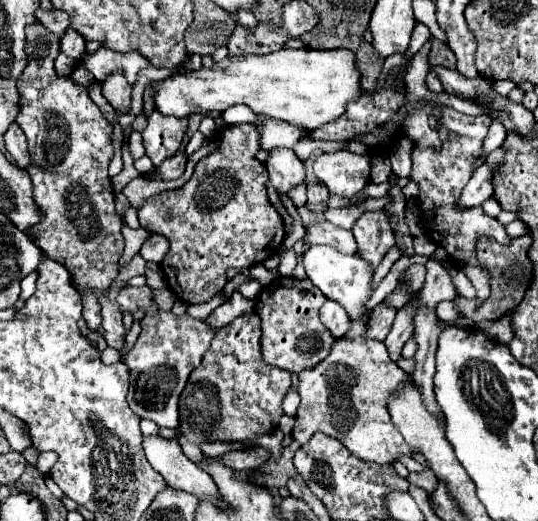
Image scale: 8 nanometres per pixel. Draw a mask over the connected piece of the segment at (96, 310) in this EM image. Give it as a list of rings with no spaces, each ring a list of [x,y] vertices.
[[[42,25],[30,27],[26,39],[26,53],[30,55],[30,63],[22,73],[22,79],[18,79],[22,111],[16,121],[24,129],[24,135],[28,139],[30,165],[26,167],[26,173],[32,179],[34,203],[42,213],[40,223],[30,227],[28,233],[46,257],[62,263],[68,269],[76,289],[82,295],[82,317],[86,319],[90,329],[98,329],[102,321],[102,305],[98,299],[110,291],[110,285],[118,275],[118,259],[124,251],[124,237],[120,233],[124,223],[114,209],[114,191],[108,175],[108,165],[114,155],[112,125],[94,105],[86,87],[78,87],[70,77],[58,77],[54,73],[54,59],[60,53],[60,39],[52,31],[48,31]]]

